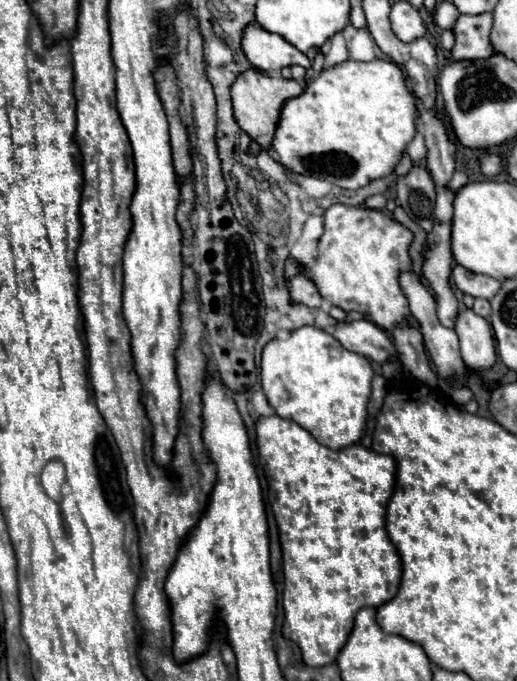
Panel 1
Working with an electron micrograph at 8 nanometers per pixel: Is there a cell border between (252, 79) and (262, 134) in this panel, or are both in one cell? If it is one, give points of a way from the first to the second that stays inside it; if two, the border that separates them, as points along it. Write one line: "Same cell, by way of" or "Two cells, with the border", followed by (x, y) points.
Same cell, by way of (260, 118)

